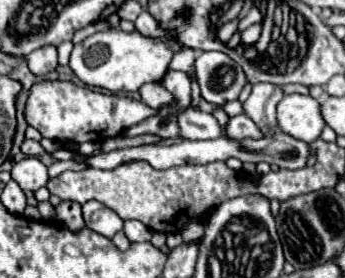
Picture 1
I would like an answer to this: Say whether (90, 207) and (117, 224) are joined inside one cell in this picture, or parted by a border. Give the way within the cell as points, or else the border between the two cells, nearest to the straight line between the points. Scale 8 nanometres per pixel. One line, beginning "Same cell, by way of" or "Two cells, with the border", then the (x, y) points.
Same cell, by way of (87, 218), (101, 224)

